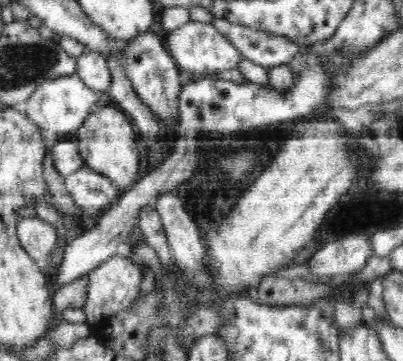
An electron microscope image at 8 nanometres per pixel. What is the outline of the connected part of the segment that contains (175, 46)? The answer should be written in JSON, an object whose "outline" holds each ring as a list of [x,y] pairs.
{"outline":[[[186,22],[183,26],[172,30],[165,37],[165,43],[178,67],[192,73],[215,74],[215,72],[231,70],[231,68],[238,68],[239,62],[244,59],[235,44],[222,35],[211,22]]]}

